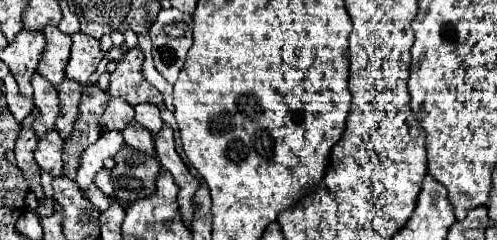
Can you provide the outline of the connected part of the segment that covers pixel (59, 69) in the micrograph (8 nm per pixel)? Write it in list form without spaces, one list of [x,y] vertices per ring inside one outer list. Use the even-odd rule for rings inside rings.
[[[48,25],[42,33],[46,37],[46,47],[38,61],[38,73],[42,73],[52,85],[58,85],[66,77],[64,69],[68,63],[72,37],[52,25]]]

